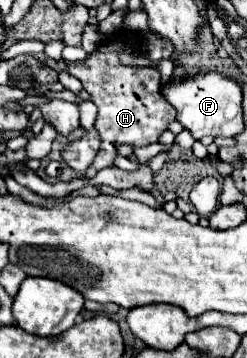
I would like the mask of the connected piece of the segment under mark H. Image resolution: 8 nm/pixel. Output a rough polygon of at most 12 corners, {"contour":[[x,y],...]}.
{"contour":[[120,31],[84,61],[36,55],[82,81],[98,107],[94,171],[120,145],[156,143],[176,119],[160,71],[128,67],[134,33]]}

